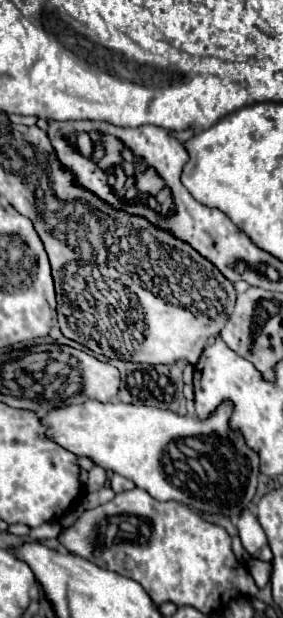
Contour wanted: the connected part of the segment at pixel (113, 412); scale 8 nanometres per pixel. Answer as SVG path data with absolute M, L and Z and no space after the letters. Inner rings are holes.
M87 400L85 404L55 408L41 418L45 426L45 436L59 444L61 448L73 452L75 456L87 456L97 466L117 472L129 480L133 480L139 488L147 490L157 500L177 500L195 510L225 514L235 518L239 514L239 506L249 508L259 476L259 458L253 450L243 446L243 438L239 434L231 434L227 430L227 414L231 414L231 404L223 404L211 418L199 420L191 416L179 416L167 410L151 408L151 406L133 406L123 402L95 402Z

